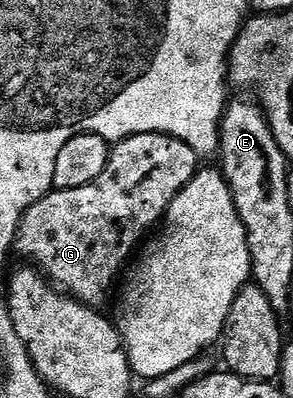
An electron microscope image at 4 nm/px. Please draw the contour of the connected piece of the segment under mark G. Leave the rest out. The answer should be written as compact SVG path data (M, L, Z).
M136 134L125 138L110 149L107 168L103 168L103 172L99 172L91 184L70 190L52 189L21 217L19 248L21 246L22 256L30 258L33 261L30 263L69 297L78 298L84 306L104 307L127 263L150 233L148 230L164 219L171 200L175 200L181 189L197 175L197 162L199 156L196 152L178 138L166 134Z

